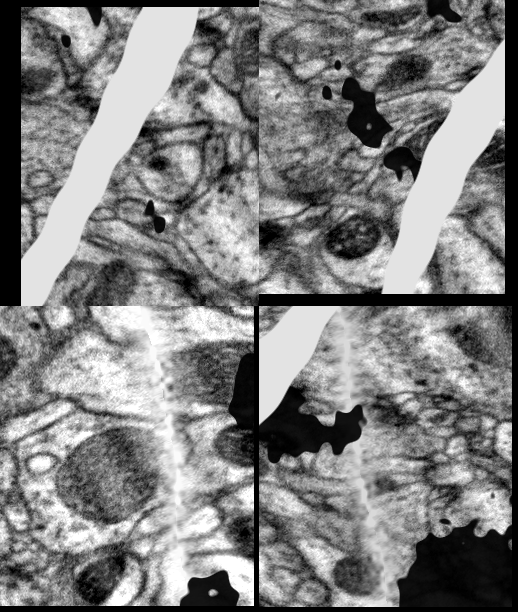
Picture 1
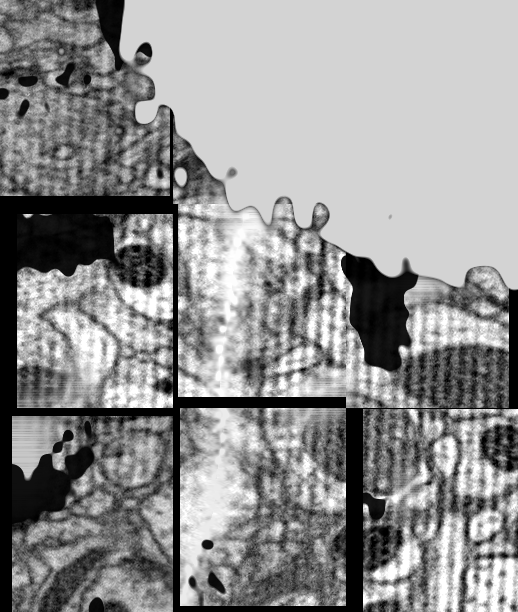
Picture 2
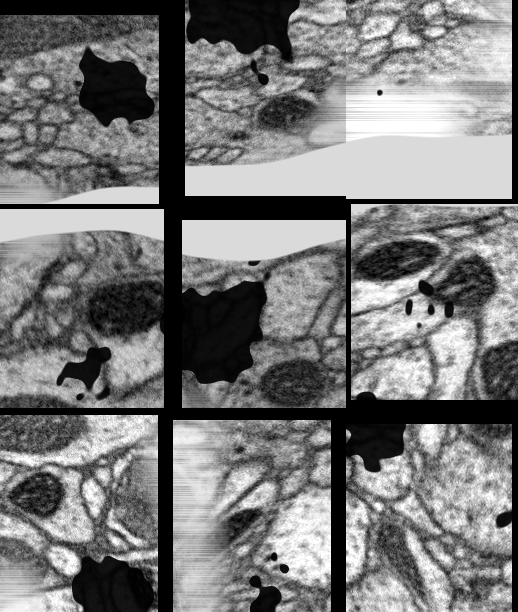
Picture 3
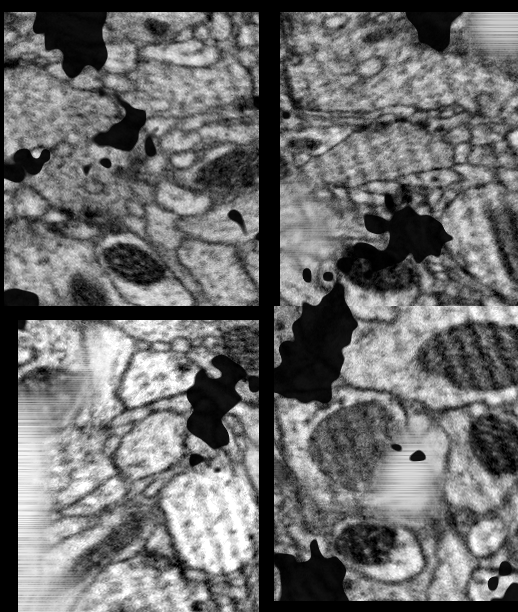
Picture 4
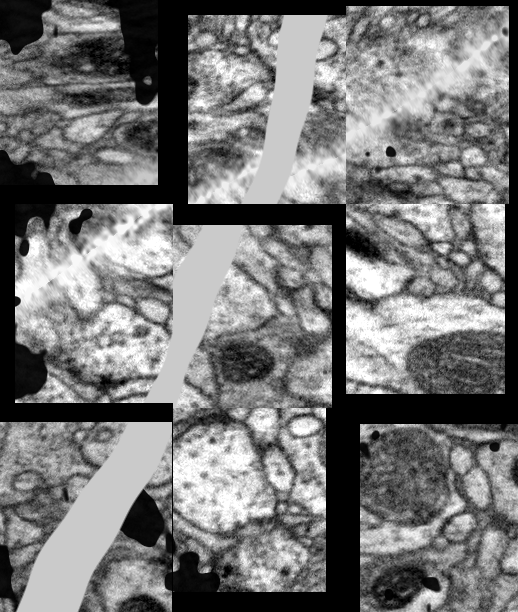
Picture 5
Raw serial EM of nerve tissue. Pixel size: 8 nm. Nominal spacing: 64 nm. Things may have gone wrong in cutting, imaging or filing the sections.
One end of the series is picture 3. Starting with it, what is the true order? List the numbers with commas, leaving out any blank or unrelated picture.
3, 4, 2, 1, 5

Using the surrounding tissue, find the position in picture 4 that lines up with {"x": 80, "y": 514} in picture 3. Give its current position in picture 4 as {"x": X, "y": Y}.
{"x": 453, "y": 474}

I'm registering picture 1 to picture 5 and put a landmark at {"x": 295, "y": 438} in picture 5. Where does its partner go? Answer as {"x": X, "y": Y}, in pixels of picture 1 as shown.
{"x": 34, "y": 475}

